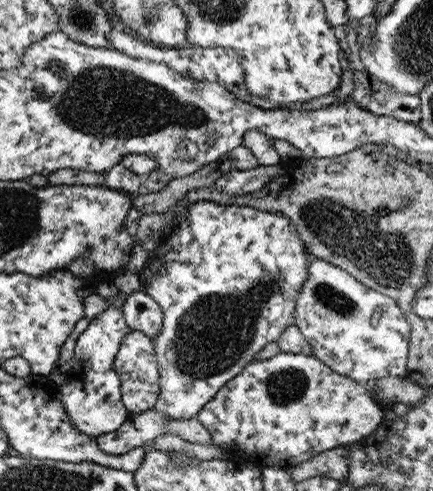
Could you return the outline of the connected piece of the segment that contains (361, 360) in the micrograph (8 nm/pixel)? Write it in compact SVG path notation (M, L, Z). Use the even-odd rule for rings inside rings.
M309 256L307 276L298 291L294 314L295 325L308 341L312 355L318 357L333 372L356 382L369 383L388 376L405 376L410 340L410 323L394 300L368 288L348 272L330 262Z

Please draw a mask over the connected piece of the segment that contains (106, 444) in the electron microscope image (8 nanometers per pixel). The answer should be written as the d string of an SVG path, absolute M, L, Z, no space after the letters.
M156 408L142 414L130 413L124 424L110 434L96 437L96 442L106 454L116 456L138 447L153 450L151 442L155 441L159 434L170 434L170 421L162 412L156 412Z

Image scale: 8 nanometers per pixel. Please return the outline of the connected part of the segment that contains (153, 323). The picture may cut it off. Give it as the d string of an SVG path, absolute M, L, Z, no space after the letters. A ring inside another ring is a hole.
M143 289L130 293L122 308L126 324L132 331L143 332L153 340L156 338L162 326L163 311L149 294Z

